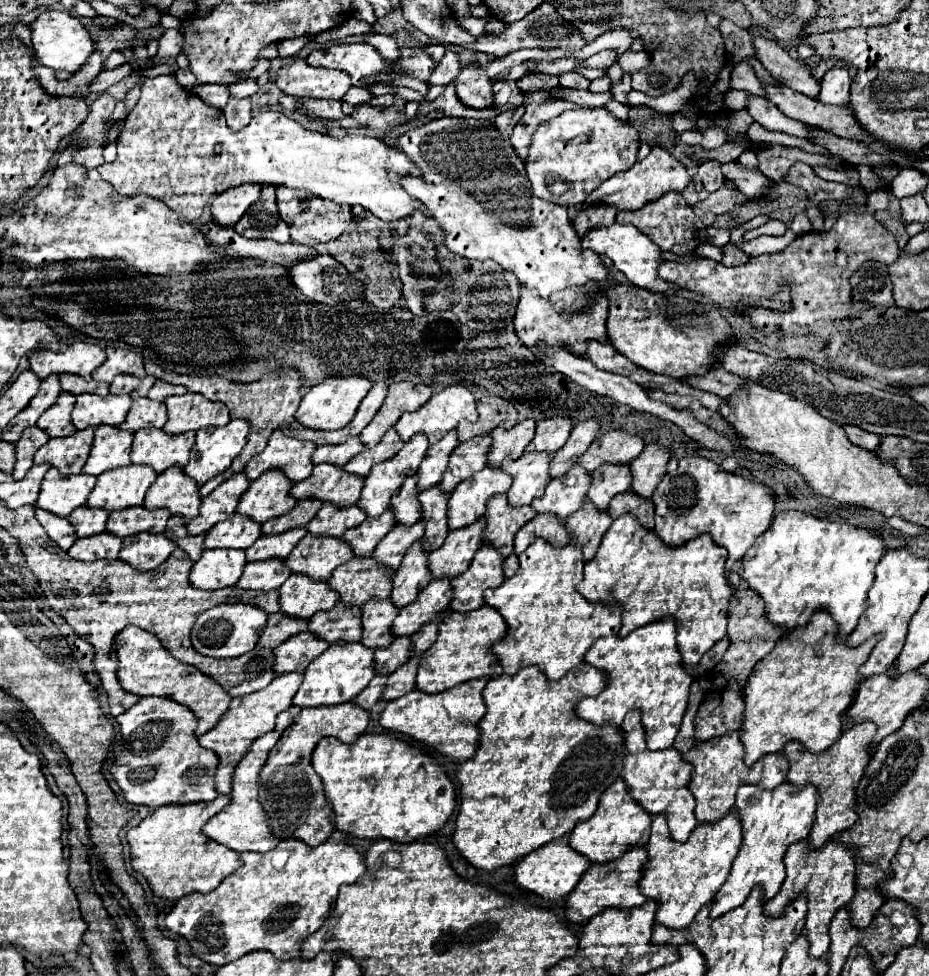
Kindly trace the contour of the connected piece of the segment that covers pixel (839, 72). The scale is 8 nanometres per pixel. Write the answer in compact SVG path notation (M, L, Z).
M833 66L821 80L819 100L823 104L847 104L849 102L849 72L845 66Z

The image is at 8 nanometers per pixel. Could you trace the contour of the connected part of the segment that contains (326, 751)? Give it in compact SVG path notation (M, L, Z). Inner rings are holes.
M363 734L353 744L343 744L339 740L319 740L313 750L311 764L323 780L325 798L333 806L331 824L335 830L347 832L355 838L389 838L393 842L409 844L443 828L455 808L455 786L445 770L431 760L431 756L409 746L407 742L393 738L391 734Z

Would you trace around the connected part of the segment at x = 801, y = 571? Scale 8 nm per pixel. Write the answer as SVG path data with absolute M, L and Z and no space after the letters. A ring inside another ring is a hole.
M789 510L777 514L773 518L771 528L763 536L759 536L759 540L755 540L755 544L747 550L747 554L741 560L739 576L749 584L753 592L757 592L763 598L765 616L771 624L791 632L797 626L805 626L817 610L827 610L839 626L839 640L845 640L855 630L863 610L869 606L867 592L873 584L875 566L883 554L883 540L879 534L871 530L855 528L849 524L837 524L809 516L805 512Z

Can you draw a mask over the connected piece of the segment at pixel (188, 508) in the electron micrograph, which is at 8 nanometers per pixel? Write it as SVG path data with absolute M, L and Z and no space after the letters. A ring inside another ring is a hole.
M169 468L151 484L143 506L149 510L165 508L173 516L183 516L183 522L187 524L199 514L199 504L199 486L189 476L183 476L181 468Z

